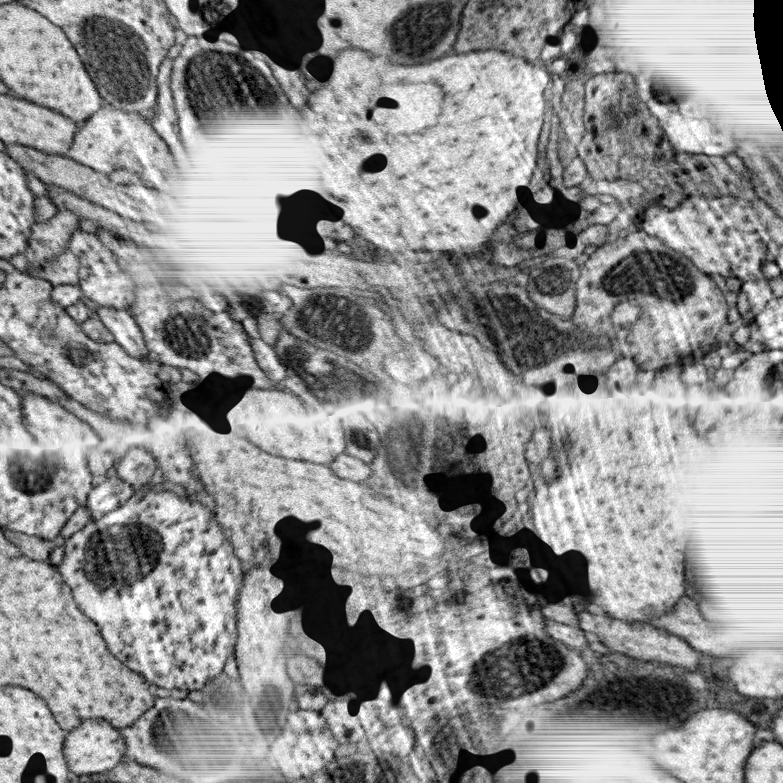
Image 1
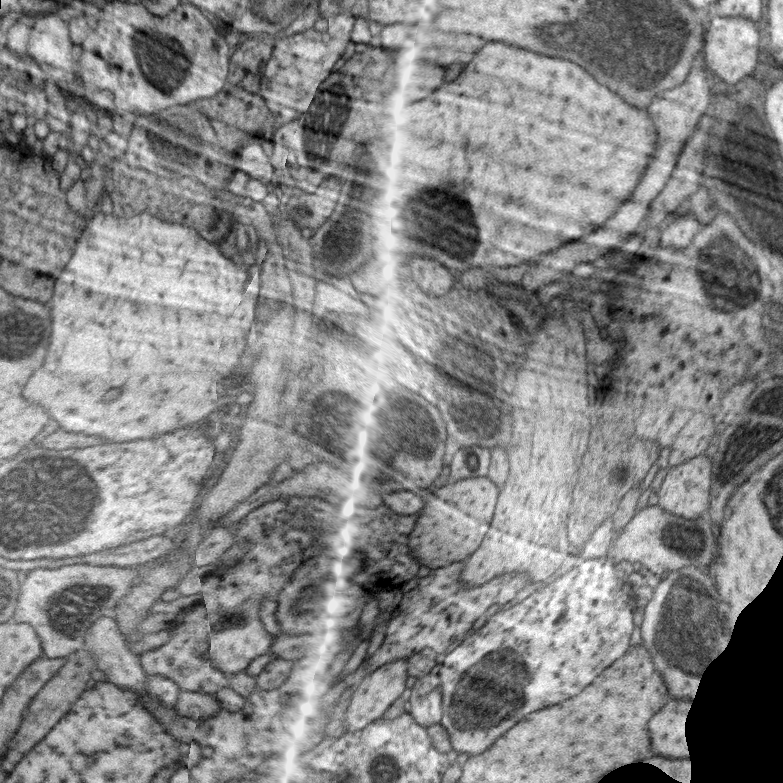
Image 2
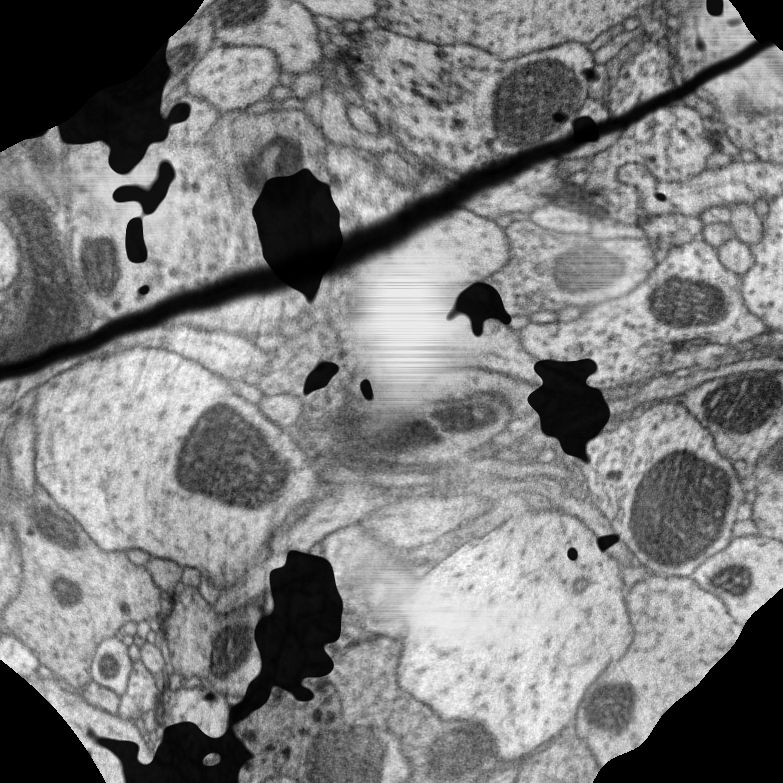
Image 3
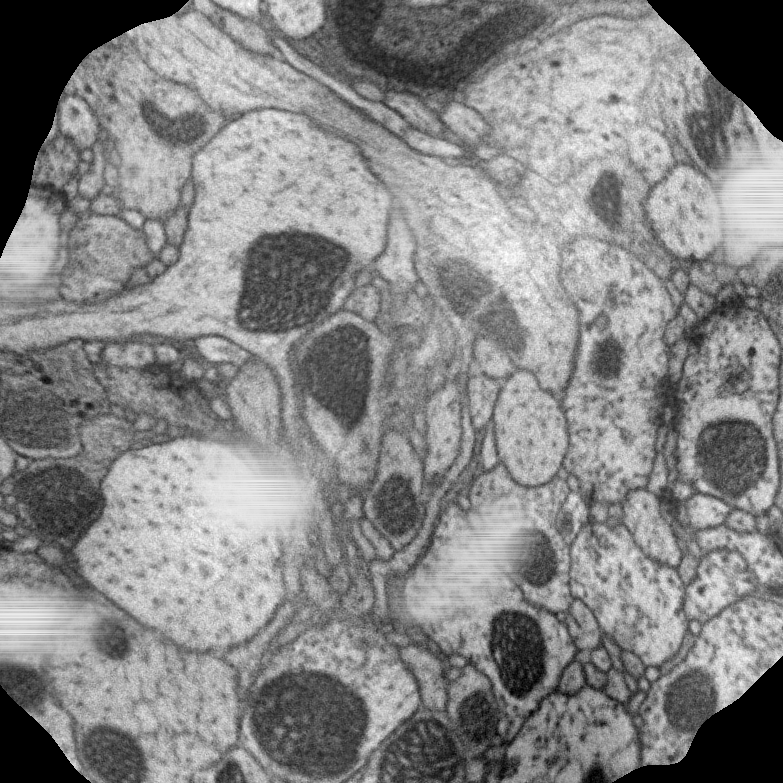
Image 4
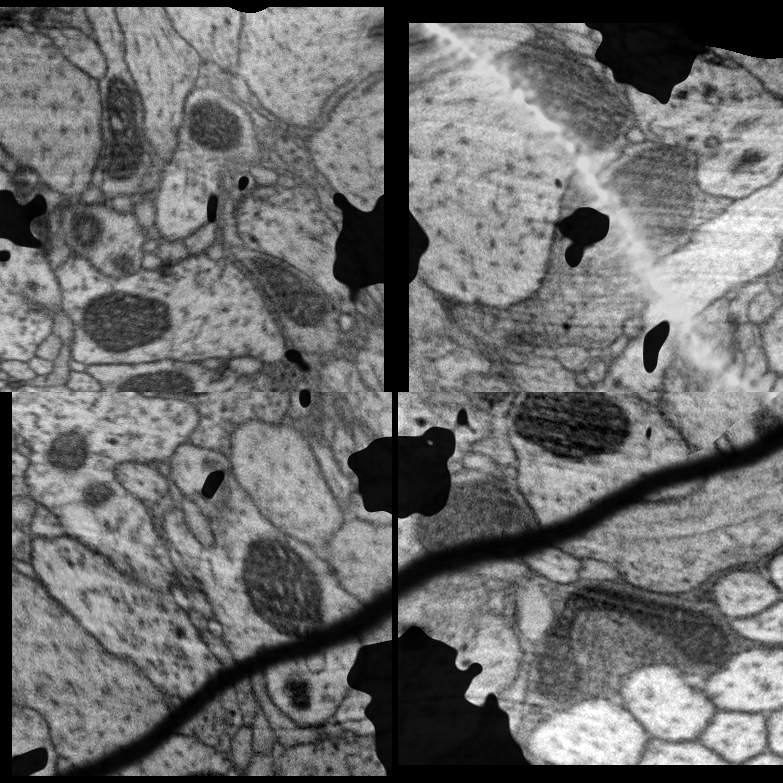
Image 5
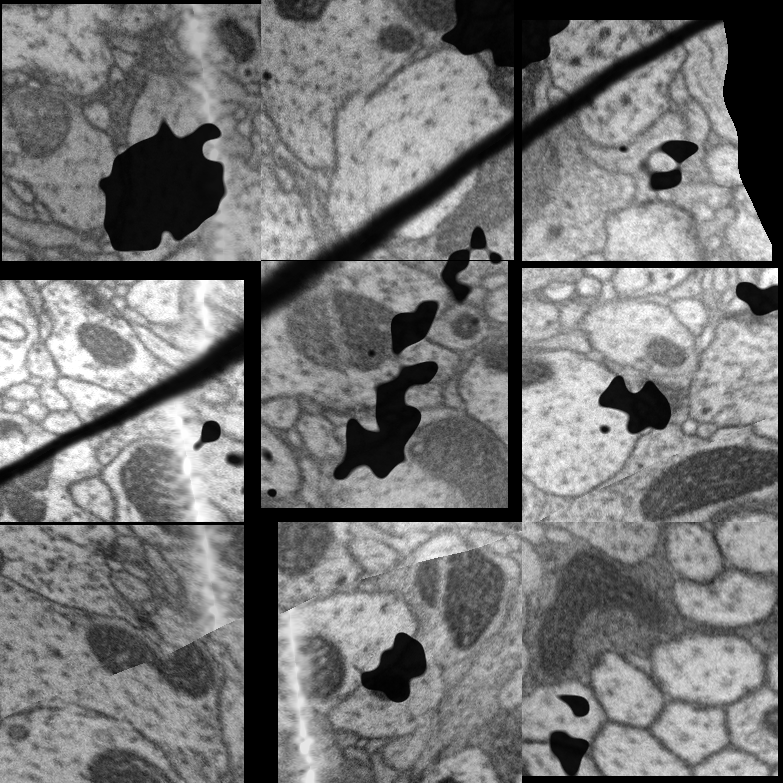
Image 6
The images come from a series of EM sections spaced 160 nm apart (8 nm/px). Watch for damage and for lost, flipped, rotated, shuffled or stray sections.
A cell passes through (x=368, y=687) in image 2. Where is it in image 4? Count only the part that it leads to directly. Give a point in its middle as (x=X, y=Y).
(x=641, y=515)

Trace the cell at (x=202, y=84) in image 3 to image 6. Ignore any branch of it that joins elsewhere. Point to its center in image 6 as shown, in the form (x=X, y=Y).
(x=331, y=651)

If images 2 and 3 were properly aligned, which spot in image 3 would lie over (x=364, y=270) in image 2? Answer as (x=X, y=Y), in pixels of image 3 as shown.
(x=314, y=474)

